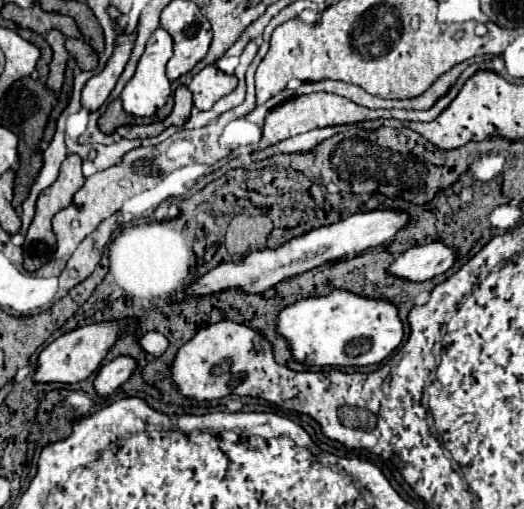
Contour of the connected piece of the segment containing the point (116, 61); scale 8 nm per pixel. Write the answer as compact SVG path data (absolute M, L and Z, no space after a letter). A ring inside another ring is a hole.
M123 34L121 42L117 42L117 50L113 52L111 60L107 62L105 70L97 76L93 76L83 92L81 92L81 106L89 112L95 112L103 106L103 102L109 98L111 90L115 88L127 60L129 60L129 50L133 46L133 34Z

